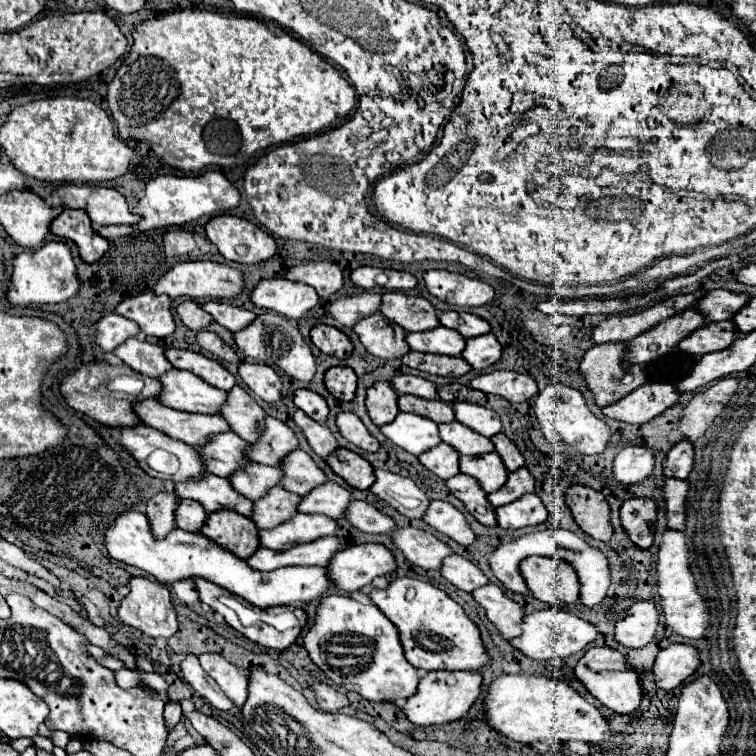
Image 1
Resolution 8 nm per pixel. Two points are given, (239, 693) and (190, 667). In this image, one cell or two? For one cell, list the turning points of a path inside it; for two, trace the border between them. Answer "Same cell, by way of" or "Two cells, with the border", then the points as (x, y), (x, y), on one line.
Two cells, with the border (198, 656), (203, 669), (217, 682), (221, 691), (234, 703), (234, 706)

